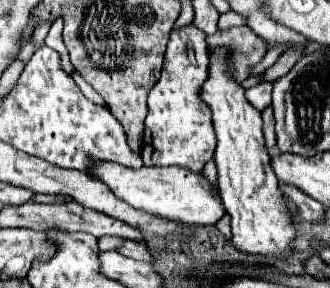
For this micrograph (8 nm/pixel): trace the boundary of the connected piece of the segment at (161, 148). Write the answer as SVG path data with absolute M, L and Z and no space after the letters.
M195 25L173 29L165 53L165 65L159 81L147 97L149 115L145 119L145 137L141 147L143 165L181 165L189 171L203 171L205 163L213 159L217 145L211 109L201 99L201 85L209 77L209 53L205 33Z

